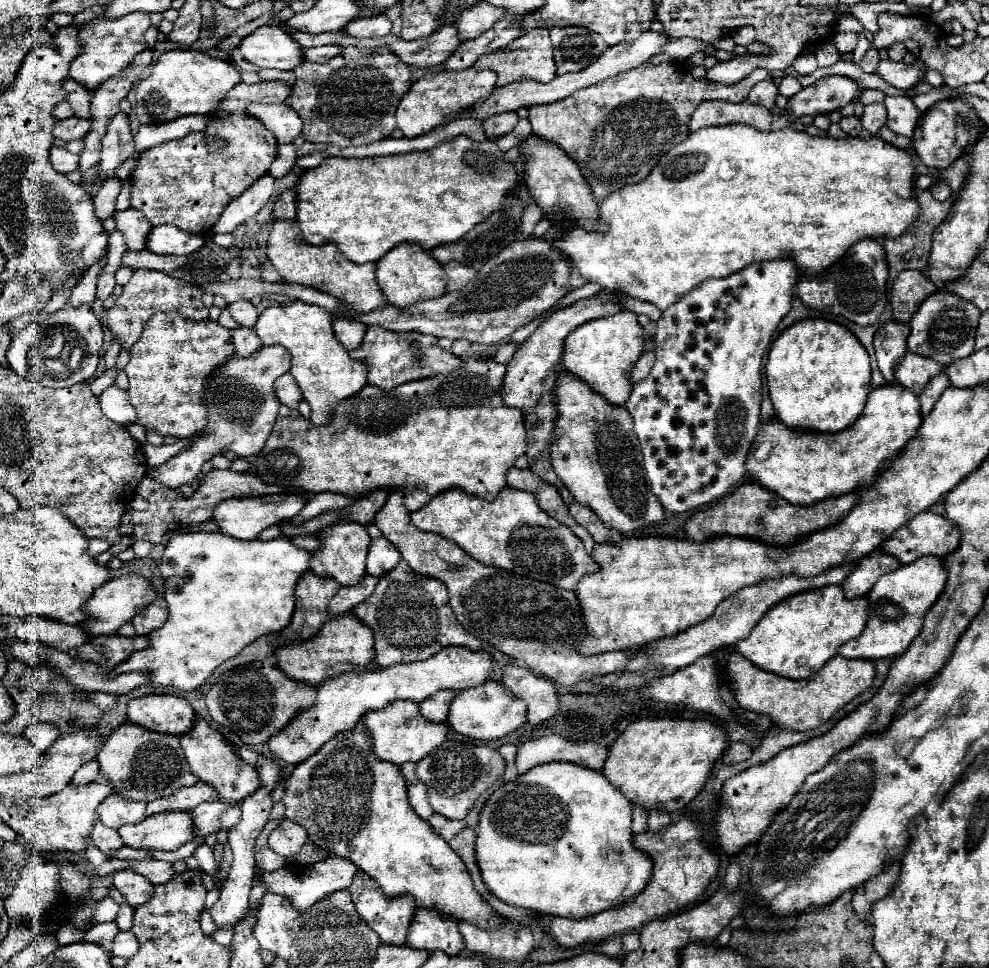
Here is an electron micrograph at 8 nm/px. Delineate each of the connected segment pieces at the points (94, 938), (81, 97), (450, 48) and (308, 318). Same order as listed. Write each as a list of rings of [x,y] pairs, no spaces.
[[[109,921],[109,923],[99,923],[96,927],[91,927],[85,934],[83,941],[89,943],[97,943],[101,947],[105,947],[107,951],[111,949],[111,939],[117,935],[117,923]]]
[[[71,77],[65,79],[63,87],[65,87],[65,91],[67,91],[67,101],[71,103],[75,115],[81,117],[81,119],[93,119],[93,115],[91,115],[93,91],[89,91],[87,87],[83,87],[81,83],[77,83],[77,81],[71,79]]]
[[[455,25],[441,27],[441,31],[431,33],[429,37],[417,41],[405,41],[403,45],[401,39],[397,39],[395,35],[387,35],[383,37],[383,41],[389,47],[389,51],[393,51],[399,59],[403,59],[403,63],[423,69],[445,63],[447,57],[455,51],[455,47],[459,47]]]
[[[291,301],[287,305],[267,307],[255,325],[255,333],[265,345],[277,343],[291,353],[291,375],[295,377],[303,399],[311,405],[309,421],[313,425],[331,423],[331,411],[335,405],[353,397],[367,385],[367,367],[361,361],[349,357],[347,349],[335,339],[331,323],[333,317],[327,315],[323,307]]]

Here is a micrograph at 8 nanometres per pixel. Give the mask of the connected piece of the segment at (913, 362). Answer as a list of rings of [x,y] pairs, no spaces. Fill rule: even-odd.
[[[907,353],[895,367],[895,379],[915,395],[921,395],[925,383],[939,371],[945,371],[941,363],[915,353]]]

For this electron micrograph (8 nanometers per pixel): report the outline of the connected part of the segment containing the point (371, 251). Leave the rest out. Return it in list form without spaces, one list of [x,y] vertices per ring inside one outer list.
[[[465,135],[461,137],[455,137],[451,141],[445,141],[441,143],[439,147],[435,149],[429,149],[429,151],[417,151],[417,153],[405,153],[405,155],[389,155],[389,157],[367,157],[367,159],[343,159],[343,157],[327,157],[317,169],[309,169],[309,171],[303,171],[295,189],[297,189],[297,223],[301,227],[301,233],[303,233],[303,239],[311,245],[323,245],[323,243],[335,243],[339,247],[339,251],[351,259],[353,263],[377,263],[387,251],[391,251],[393,247],[401,245],[401,243],[411,243],[411,245],[421,245],[423,251],[431,251],[433,247],[439,247],[439,245],[447,245],[447,243],[455,243],[457,239],[461,239],[467,231],[471,231],[475,225],[479,225],[481,221],[489,219],[495,211],[501,211],[503,207],[507,207],[507,199],[511,197],[513,189],[517,187],[517,179],[519,179],[519,173],[517,169],[513,167],[513,161],[505,159],[505,151],[501,151],[493,141],[473,141]]]

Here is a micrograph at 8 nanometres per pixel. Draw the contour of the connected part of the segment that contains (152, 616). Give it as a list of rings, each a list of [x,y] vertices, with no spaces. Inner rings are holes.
[[[159,595],[149,607],[141,611],[141,615],[135,617],[135,631],[137,635],[149,635],[151,631],[159,629],[167,621],[167,603]]]

